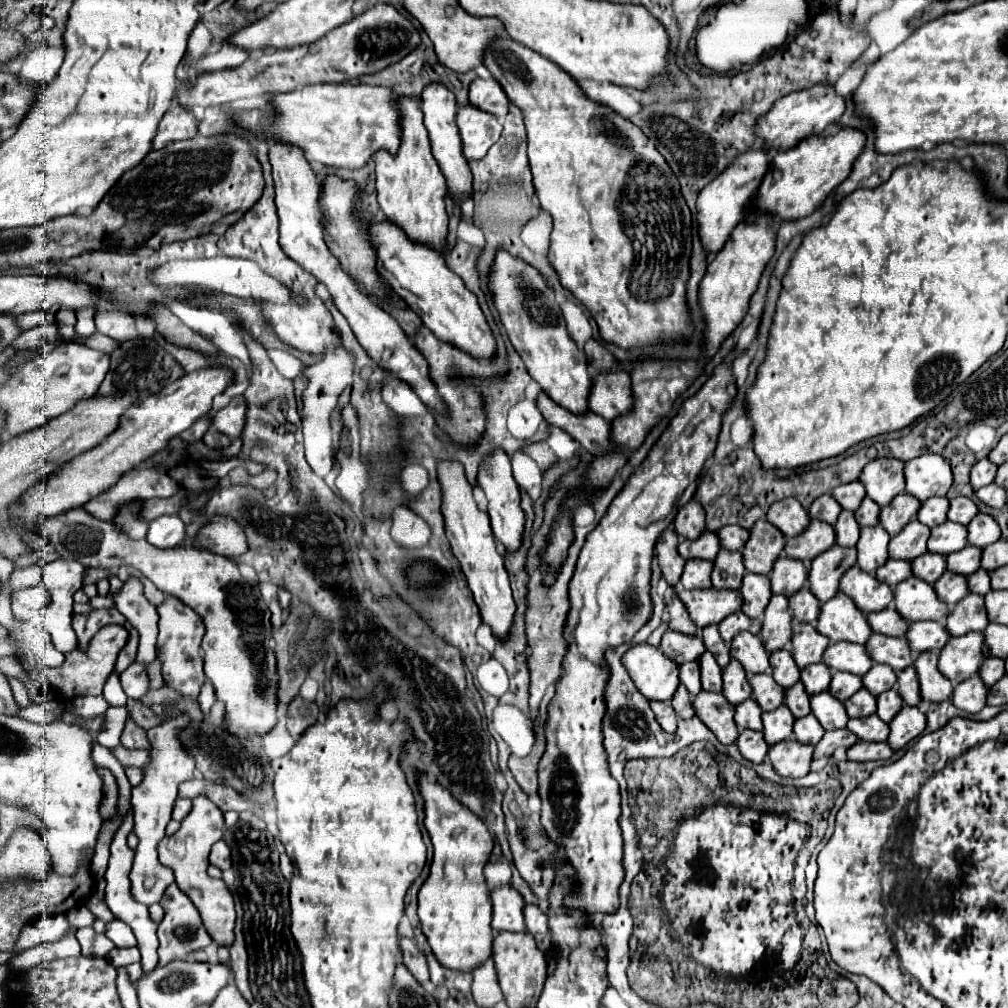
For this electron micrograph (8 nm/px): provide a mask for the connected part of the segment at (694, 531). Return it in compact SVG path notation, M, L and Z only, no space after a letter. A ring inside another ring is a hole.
M690 500L686 506L678 510L674 518L674 530L684 540L696 540L706 530L704 508L696 500Z

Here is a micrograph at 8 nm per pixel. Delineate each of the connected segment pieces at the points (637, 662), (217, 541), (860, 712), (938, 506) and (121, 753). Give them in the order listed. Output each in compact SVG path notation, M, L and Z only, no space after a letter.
M636 644L622 656L622 666L648 700L672 700L678 688L678 664L666 660L660 648Z
M212 520L202 528L196 542L200 542L202 548L226 558L238 556L246 550L246 536L242 528L238 528L238 524L234 524L232 520Z
M860 688L850 700L844 702L844 708L850 718L866 718L866 716L874 714L874 700L876 698L870 696L870 692Z
M930 498L926 502L922 502L916 518L926 524L928 528L934 528L942 522L946 522L946 508L950 506L950 502L946 498Z
M116 746L112 752L124 768L128 768L128 766L146 768L150 764L150 752L148 750L126 750L124 746Z

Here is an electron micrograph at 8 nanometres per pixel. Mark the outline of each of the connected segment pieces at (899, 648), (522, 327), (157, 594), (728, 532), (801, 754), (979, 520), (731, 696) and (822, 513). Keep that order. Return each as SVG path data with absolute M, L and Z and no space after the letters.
M872 634L868 642L864 644L868 650L868 656L878 664L888 664L894 668L894 672L900 672L902 668L912 664L910 646L906 644L906 638L894 640L892 636L878 636Z
M498 248L488 278L488 290L508 338L526 364L528 374L552 400L564 408L570 408L570 412L588 410L586 396L590 394L590 374L586 356L570 338L554 290L546 284L542 274L522 258Z
M144 580L144 584L146 584L146 590L144 590L144 596L154 604L154 606L160 606L162 604L162 600L166 600L166 596L160 592L160 590L156 590L154 588L154 584L152 582L148 582L148 580Z
M726 526L718 530L718 540L720 540L720 548L724 550L742 550L742 544L746 544L746 536L748 530L738 528L738 526Z
M790 738L770 746L768 758L782 778L800 778L810 772L812 752L814 748L810 744L798 744Z
M976 514L968 524L968 544L984 548L1000 538L1000 528L996 520L988 514Z
M730 660L726 668L722 668L722 696L738 706L740 702L750 698L750 684L746 684L746 672L736 660Z
M830 494L820 496L808 508L810 518L816 518L816 520L822 520L822 522L828 522L828 524L834 524L834 520L838 520L840 512L842 512L842 506Z

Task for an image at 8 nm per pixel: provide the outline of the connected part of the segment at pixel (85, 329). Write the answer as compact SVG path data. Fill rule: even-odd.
M78 310L78 312L76 312L76 318L78 318L78 322L76 322L76 326L74 326L76 336L88 338L88 336L96 334L94 320L92 320L92 318L94 318L94 312L90 312L90 310Z

